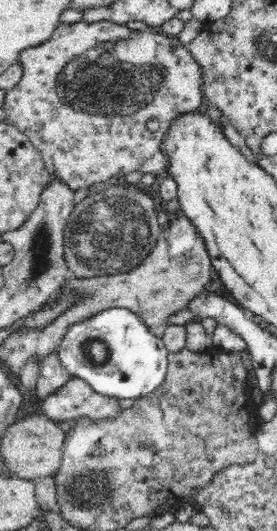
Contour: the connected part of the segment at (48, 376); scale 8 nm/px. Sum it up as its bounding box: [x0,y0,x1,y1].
[36,353,73,398]

